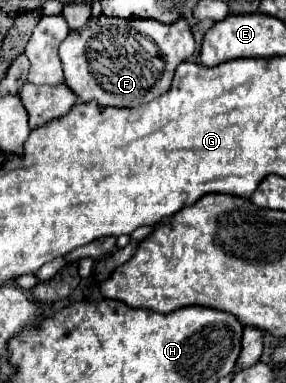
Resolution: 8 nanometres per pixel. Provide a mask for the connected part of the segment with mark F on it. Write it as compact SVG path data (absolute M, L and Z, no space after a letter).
M94 18L72 32L60 46L66 86L80 102L96 102L100 108L134 108L170 90L174 70L196 50L186 20L170 26L154 20Z

